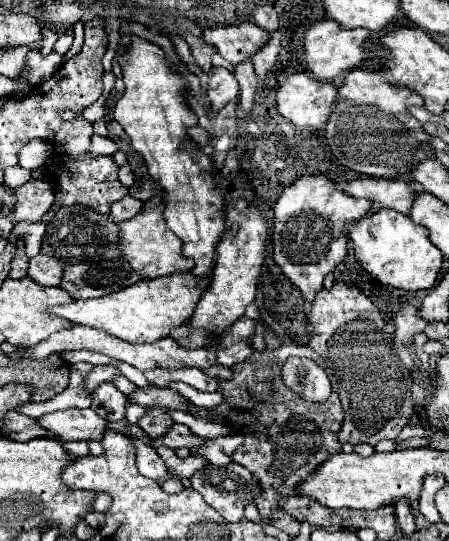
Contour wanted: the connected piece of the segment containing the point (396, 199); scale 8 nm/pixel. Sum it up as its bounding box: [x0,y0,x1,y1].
[341,178,415,214]

